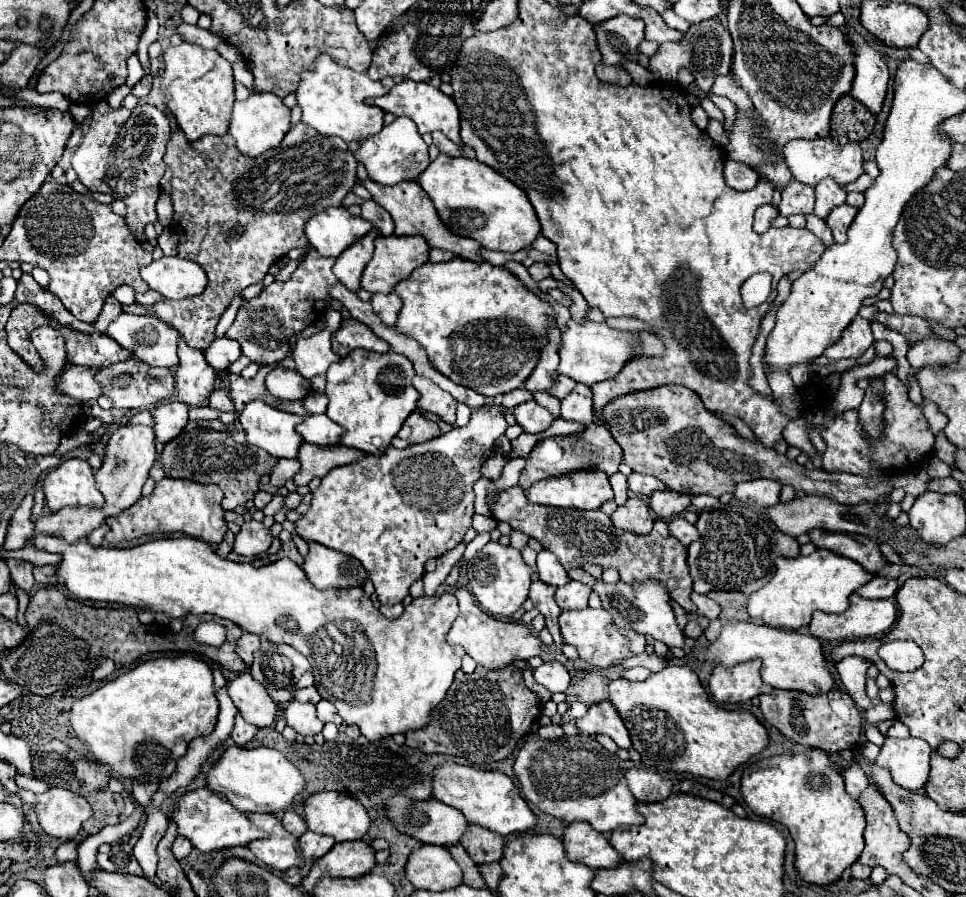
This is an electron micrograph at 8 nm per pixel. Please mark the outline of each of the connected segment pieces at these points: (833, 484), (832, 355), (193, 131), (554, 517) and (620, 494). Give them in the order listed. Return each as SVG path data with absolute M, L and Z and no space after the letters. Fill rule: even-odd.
M664 386L640 394L628 394L628 398L618 398L604 408L604 418L608 422L612 438L620 444L624 452L624 462L640 474L650 474L662 480L670 490L686 494L710 494L722 496L734 492L736 484L768 478L780 484L790 484L806 494L832 496L840 504L856 504L866 500L878 500L880 494L891 494L895 488L902 488L906 494L920 496L926 492L926 482L930 476L926 470L904 471L901 476L891 476L888 480L866 480L858 475L806 470L798 462L788 460L776 450L760 446L760 442L750 442L740 438L734 428L720 416L708 412L700 398L684 386ZM652 410L654 422L648 428L640 428L640 414Z
M858 316L856 320L852 320L848 330L844 330L840 342L832 344L832 348L828 348L824 356L832 362L842 358L858 358L868 350L872 342L874 342L874 336L870 330L870 322Z
M182 42L180 46L170 46L166 50L164 64L164 100L176 116L176 122L186 140L194 142L204 134L228 134L234 106L234 78L230 62L224 60L216 50L204 50L196 44Z
M520 486L500 492L492 508L492 514L496 520L508 522L514 530L520 530L526 536L540 540L546 550L558 556L560 564L566 570L592 562L600 564L602 568L614 566L624 582L638 582L654 576L656 580L668 586L672 600L676 600L686 612L696 612L696 606L690 600L694 580L690 576L690 568L686 562L686 548L670 534L668 524L660 518L654 522L654 530L650 534L636 536L612 526L610 516L606 516L602 510L572 510L534 504L526 498Z
M617 472L609 478L609 482L612 490L614 490L614 494L616 494L614 502L616 502L616 504L624 504L624 502L628 500L627 477L621 472Z

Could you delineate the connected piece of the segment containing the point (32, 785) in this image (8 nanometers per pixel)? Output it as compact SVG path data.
M18 774L18 776L16 776L16 784L18 784L20 790L30 790L30 792L34 792L34 794L40 794L40 792L44 792L44 790L48 788L44 782L38 782L38 778L34 778L34 776L24 776L24 774Z

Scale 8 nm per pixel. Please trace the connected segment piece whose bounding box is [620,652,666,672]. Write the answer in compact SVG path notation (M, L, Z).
M656 652L654 654L640 654L636 658L628 658L628 662L622 662L620 664L622 668L634 668L634 666L644 666L648 668L650 672L660 672L662 668L666 668L666 660L660 658Z

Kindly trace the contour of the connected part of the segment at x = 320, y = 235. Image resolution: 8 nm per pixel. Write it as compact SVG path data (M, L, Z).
M328 208L312 216L306 224L308 242L320 256L338 258L348 246L374 230L374 224L352 216L346 208Z

